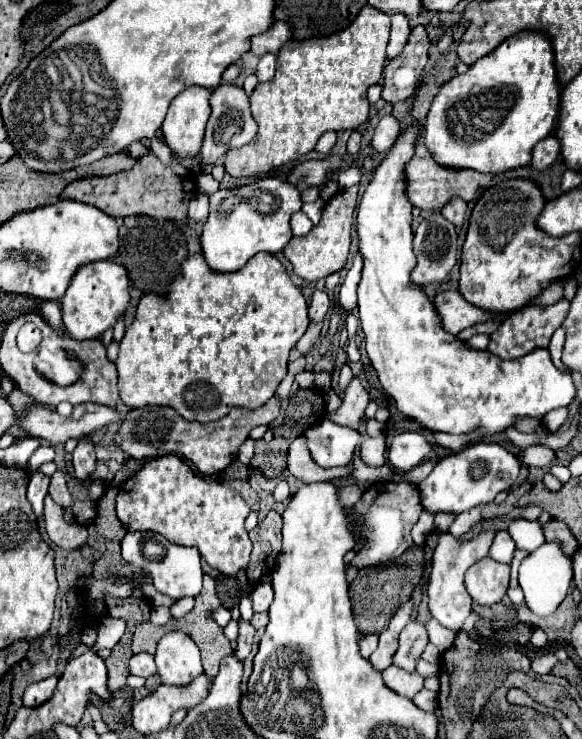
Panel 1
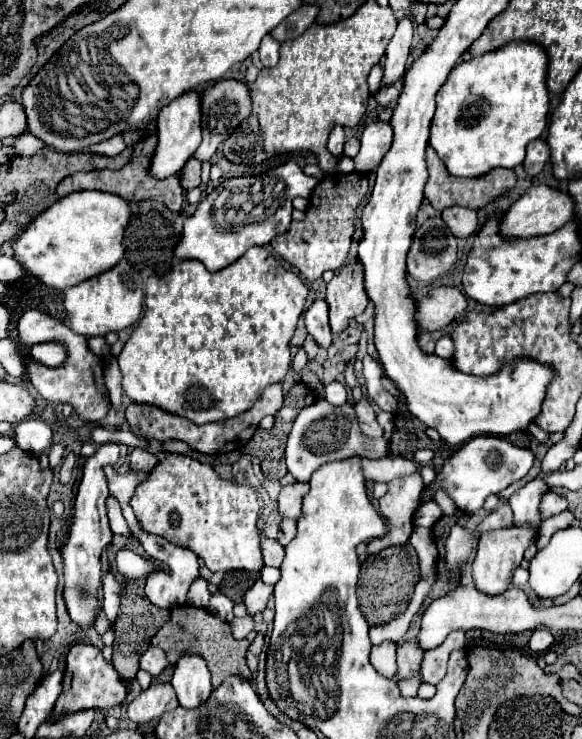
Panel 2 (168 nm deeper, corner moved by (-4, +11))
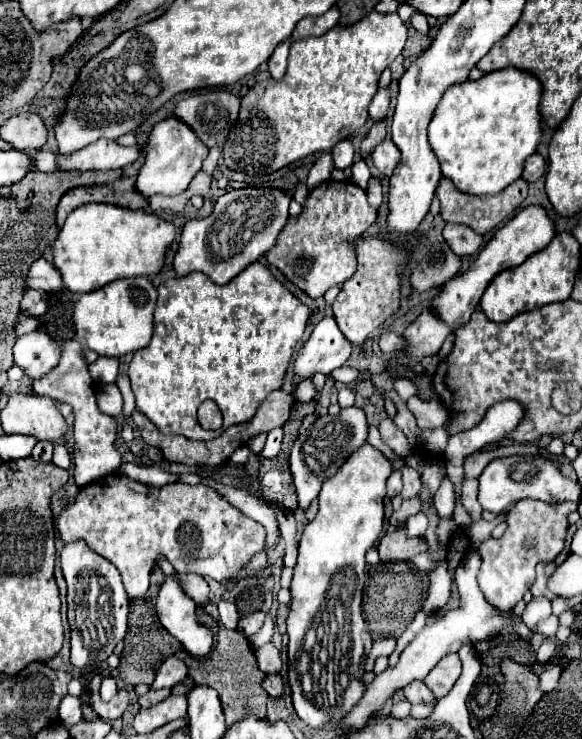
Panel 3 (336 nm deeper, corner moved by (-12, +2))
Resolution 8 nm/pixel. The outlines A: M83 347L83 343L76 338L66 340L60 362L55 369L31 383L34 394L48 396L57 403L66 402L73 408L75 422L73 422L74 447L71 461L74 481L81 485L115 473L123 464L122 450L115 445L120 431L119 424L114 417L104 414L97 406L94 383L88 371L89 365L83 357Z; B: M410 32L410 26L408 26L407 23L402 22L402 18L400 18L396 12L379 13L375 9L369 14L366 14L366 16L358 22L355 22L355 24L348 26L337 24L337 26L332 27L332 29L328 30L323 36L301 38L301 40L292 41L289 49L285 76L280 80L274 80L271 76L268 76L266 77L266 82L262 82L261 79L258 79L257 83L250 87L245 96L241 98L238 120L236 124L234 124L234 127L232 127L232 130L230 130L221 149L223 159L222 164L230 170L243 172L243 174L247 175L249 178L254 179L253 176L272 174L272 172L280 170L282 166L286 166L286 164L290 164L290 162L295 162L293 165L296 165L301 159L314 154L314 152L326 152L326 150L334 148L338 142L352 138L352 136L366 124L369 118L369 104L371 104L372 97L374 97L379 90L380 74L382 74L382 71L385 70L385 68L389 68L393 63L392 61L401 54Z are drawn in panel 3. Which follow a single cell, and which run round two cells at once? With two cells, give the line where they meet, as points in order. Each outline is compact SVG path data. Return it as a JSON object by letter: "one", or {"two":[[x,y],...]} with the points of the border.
{"A":"one","B":"one"}

